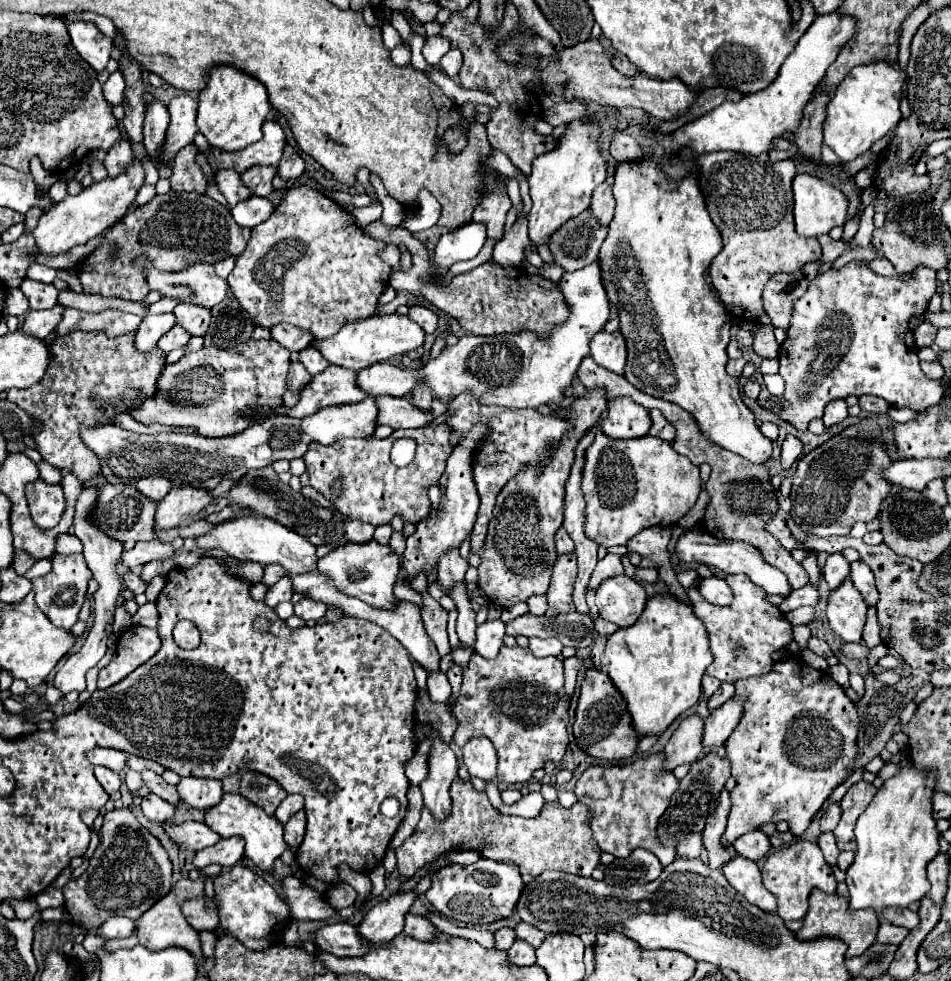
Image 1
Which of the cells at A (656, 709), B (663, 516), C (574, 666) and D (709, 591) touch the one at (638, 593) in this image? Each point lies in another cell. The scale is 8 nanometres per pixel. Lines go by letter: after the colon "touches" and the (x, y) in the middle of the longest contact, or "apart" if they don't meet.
A: touches (637, 617)
B: apart
C: apart
D: apart

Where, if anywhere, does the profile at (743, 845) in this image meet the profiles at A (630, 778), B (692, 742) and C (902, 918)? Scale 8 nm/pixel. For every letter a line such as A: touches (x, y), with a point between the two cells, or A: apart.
A: apart
B: apart
C: apart

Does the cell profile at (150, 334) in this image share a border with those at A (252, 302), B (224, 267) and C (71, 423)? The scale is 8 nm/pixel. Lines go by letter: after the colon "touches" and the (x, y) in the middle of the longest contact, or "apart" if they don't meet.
A: apart
B: apart
C: touches (137, 347)

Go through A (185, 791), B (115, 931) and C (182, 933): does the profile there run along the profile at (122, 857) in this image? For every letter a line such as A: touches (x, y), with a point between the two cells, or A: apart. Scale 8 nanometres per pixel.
A: apart
B: touches (114, 916)
C: touches (154, 903)

